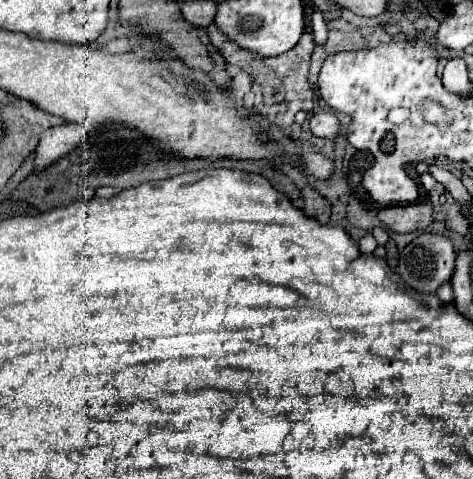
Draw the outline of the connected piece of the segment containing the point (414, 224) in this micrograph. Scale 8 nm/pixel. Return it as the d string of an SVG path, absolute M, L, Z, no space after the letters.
M430 202L408 204L408 206L386 206L378 212L378 218L394 232L414 232L432 224Z

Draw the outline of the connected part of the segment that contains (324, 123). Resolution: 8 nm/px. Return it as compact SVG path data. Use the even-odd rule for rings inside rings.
M314 114L310 118L310 130L314 136L334 140L340 134L340 122L334 114Z

